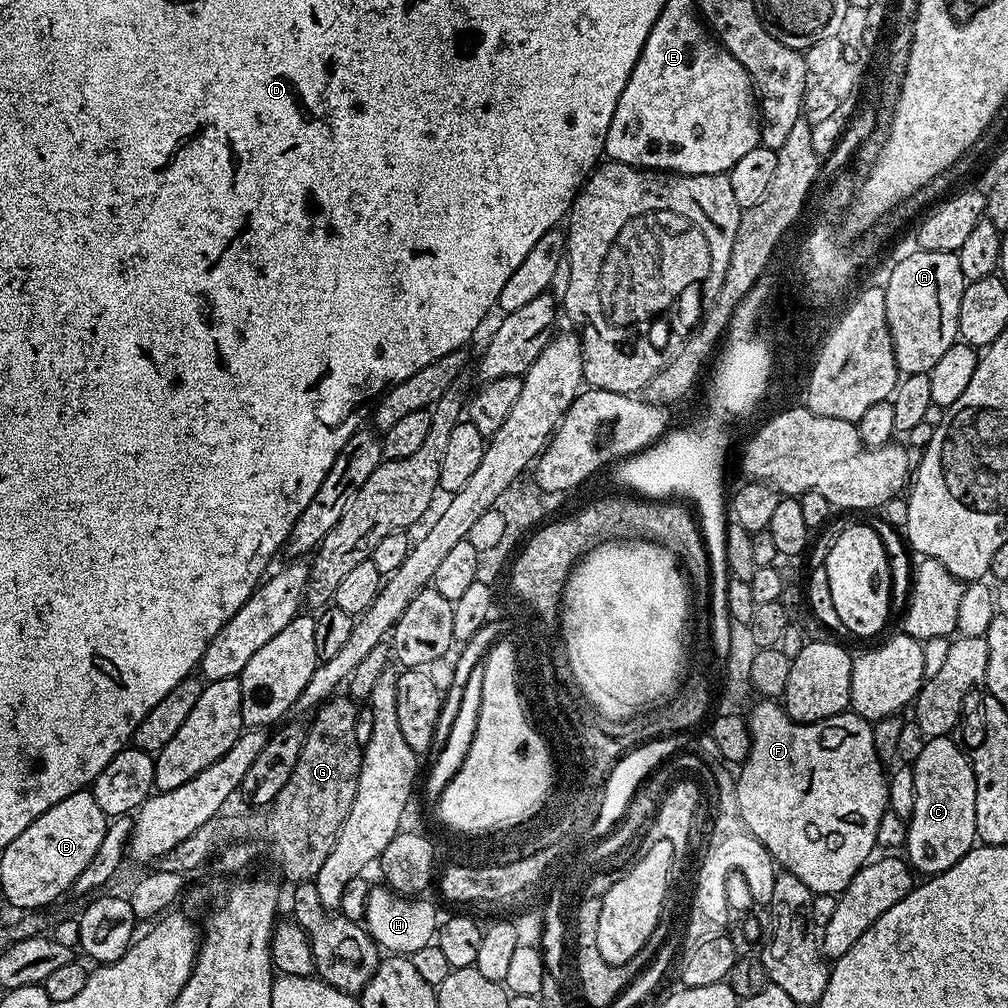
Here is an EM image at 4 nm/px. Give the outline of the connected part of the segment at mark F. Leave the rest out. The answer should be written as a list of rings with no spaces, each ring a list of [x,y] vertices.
[[[761,699],[752,708],[752,713],[747,713],[748,728],[752,732],[752,749],[747,760],[744,761],[739,769],[736,781],[736,799],[734,801],[735,811],[738,813],[740,823],[748,827],[748,832],[754,838],[758,838],[758,842],[762,842],[762,846],[766,846],[766,850],[772,855],[773,861],[783,871],[794,874],[798,879],[807,886],[813,894],[817,892],[831,892],[839,894],[846,890],[846,886],[850,886],[850,882],[854,878],[854,874],[858,874],[858,870],[869,863],[872,851],[876,848],[876,835],[880,832],[880,823],[884,820],[884,812],[889,811],[888,807],[888,782],[886,779],[885,765],[878,758],[878,754],[874,750],[874,734],[872,733],[872,724],[862,719],[851,710],[839,712],[837,716],[831,716],[825,720],[815,720],[812,724],[800,724],[797,720],[791,720],[788,713],[775,699]]]

